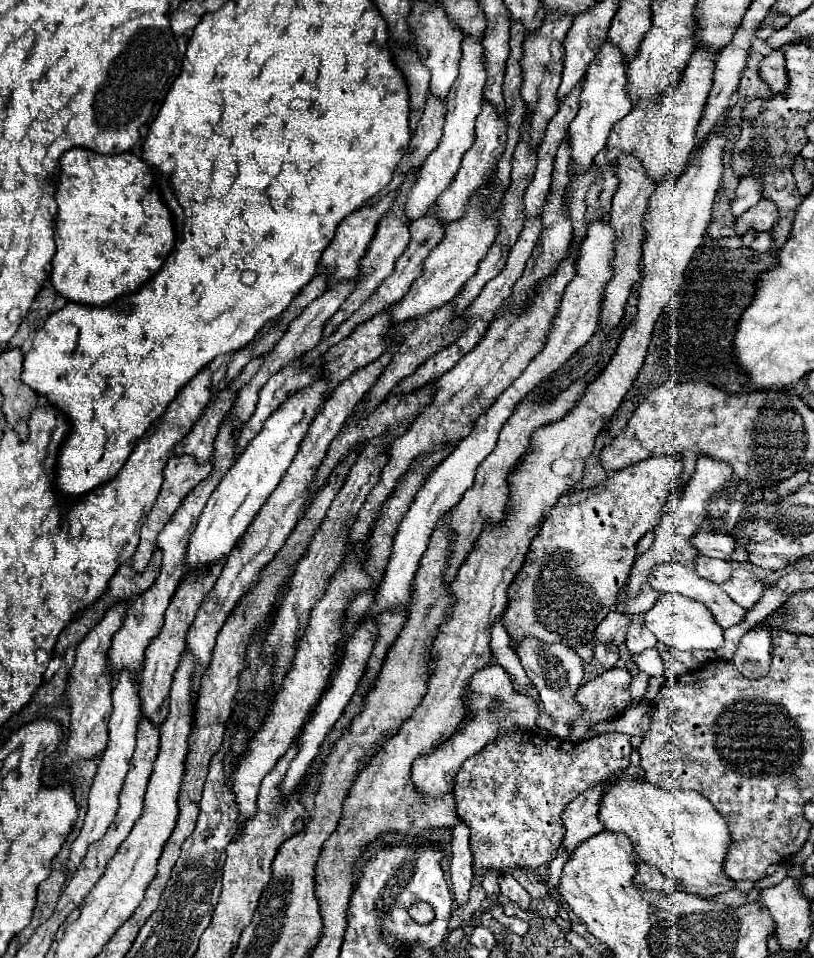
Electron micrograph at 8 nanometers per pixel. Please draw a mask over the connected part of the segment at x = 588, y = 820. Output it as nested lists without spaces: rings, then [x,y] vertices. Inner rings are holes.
[[[598,784],[596,788],[590,788],[590,792],[584,792],[576,800],[572,800],[562,812],[562,822],[566,828],[562,848],[568,852],[568,856],[578,844],[586,842],[588,838],[604,830],[600,820],[596,818],[602,792],[604,792],[604,784]]]

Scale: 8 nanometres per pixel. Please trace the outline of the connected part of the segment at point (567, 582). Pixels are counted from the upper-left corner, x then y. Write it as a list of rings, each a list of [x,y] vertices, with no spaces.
[[[654,456],[654,458],[648,458],[648,460],[644,460],[638,464],[628,466],[628,468],[624,468],[624,470],[618,470],[618,472],[608,474],[606,482],[600,484],[600,486],[594,486],[594,488],[582,490],[582,492],[574,492],[574,494],[564,494],[564,498],[560,498],[560,500],[578,500],[578,502],[558,502],[558,504],[552,508],[552,512],[544,518],[544,522],[542,522],[538,534],[534,536],[534,540],[532,540],[532,544],[530,544],[528,560],[524,562],[522,572],[520,572],[520,574],[516,576],[516,580],[514,580],[514,582],[518,582],[518,584],[512,584],[514,590],[510,588],[510,606],[508,606],[506,618],[504,618],[504,628],[506,628],[506,632],[510,634],[510,638],[512,638],[516,644],[518,644],[520,640],[524,640],[524,638],[538,638],[540,642],[546,642],[546,644],[548,644],[548,642],[562,642],[562,644],[566,644],[566,646],[570,646],[570,648],[574,648],[574,646],[578,646],[578,644],[592,644],[592,640],[594,640],[594,636],[596,636],[598,624],[604,620],[604,616],[608,614],[608,610],[618,602],[616,596],[618,596],[620,588],[626,584],[626,580],[628,580],[628,576],[630,576],[632,564],[634,564],[634,560],[636,560],[636,542],[638,542],[648,530],[652,530],[652,528],[656,526],[656,522],[658,522],[658,518],[660,518],[660,512],[662,512],[662,506],[664,506],[668,494],[678,486],[680,474],[682,474],[682,462],[680,462],[680,458],[676,458],[676,456],[658,456],[658,458],[656,458],[656,456]]]

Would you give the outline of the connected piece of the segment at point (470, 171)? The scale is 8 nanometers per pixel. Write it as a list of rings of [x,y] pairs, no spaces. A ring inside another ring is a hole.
[[[484,100],[482,102],[482,112],[478,114],[476,118],[476,140],[472,144],[472,148],[464,154],[462,158],[462,166],[454,178],[454,182],[446,188],[446,192],[442,192],[438,196],[438,204],[436,204],[436,210],[438,210],[438,216],[440,220],[444,220],[446,224],[452,222],[452,220],[458,220],[458,216],[464,214],[464,206],[466,206],[466,200],[470,198],[470,194],[480,188],[486,180],[486,176],[490,174],[490,170],[496,166],[500,154],[504,152],[506,148],[506,132],[508,132],[508,110],[500,112],[492,102]]]

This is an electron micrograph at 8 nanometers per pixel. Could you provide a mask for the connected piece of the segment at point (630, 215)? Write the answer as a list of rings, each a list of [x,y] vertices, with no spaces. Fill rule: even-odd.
[[[620,156],[618,166],[616,166],[616,174],[620,178],[618,190],[612,198],[612,210],[610,210],[610,222],[616,230],[616,258],[614,258],[614,278],[610,280],[610,284],[606,286],[604,292],[604,302],[602,302],[602,314],[600,314],[600,326],[604,330],[612,330],[620,318],[624,316],[624,308],[630,296],[630,290],[634,288],[634,284],[642,278],[640,274],[640,260],[642,260],[642,244],[644,244],[644,216],[650,210],[650,196],[656,190],[656,184],[652,184],[652,180],[648,180],[648,170],[640,164],[640,160],[636,156]]]

